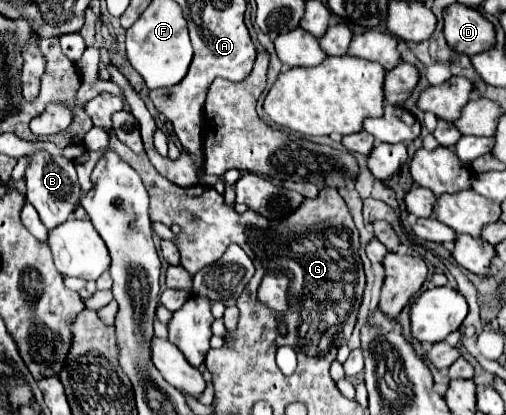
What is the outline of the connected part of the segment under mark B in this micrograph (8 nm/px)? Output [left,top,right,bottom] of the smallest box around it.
[25,149,81,229]

